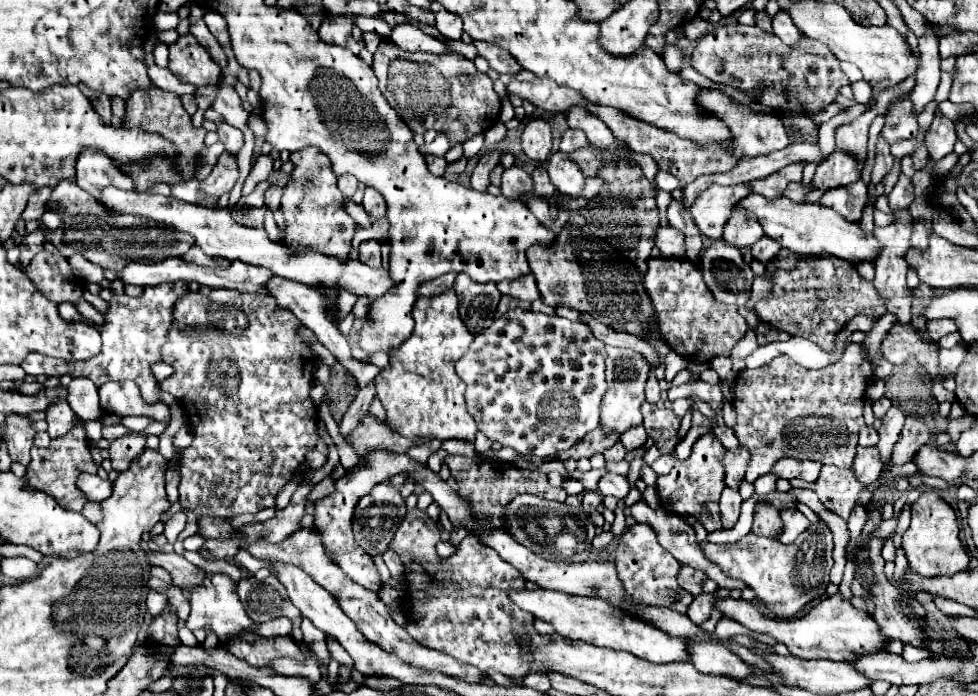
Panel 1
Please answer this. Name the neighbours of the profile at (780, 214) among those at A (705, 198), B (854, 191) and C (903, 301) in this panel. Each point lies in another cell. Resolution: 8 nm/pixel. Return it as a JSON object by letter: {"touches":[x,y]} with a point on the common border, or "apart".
{"A":{"touches":[739,201]},"B":{"touches":[838,213]},"C":{"touches":[878,245]}}

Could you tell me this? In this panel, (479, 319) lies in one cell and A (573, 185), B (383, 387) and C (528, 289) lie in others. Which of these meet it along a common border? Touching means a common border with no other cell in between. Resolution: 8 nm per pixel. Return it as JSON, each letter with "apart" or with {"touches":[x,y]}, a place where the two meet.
{"A":"apart","B":{"touches":[459,313]},"C":{"touches":[498,290]}}

